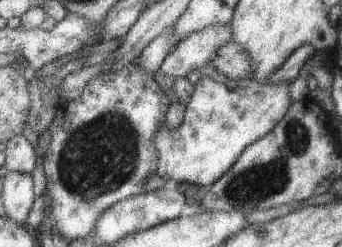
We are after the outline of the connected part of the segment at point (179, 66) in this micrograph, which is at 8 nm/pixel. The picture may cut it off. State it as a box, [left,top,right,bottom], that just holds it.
[158,24,231,79]

